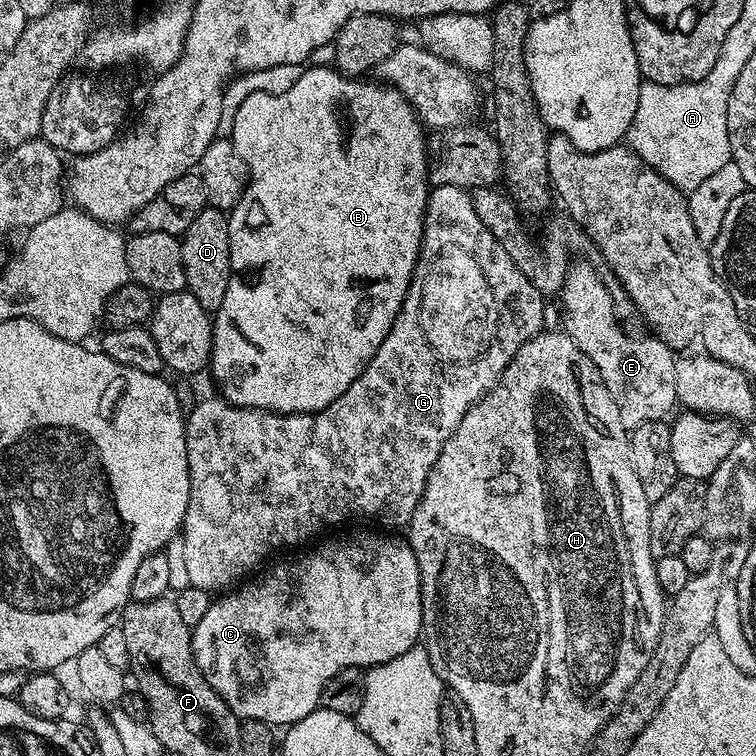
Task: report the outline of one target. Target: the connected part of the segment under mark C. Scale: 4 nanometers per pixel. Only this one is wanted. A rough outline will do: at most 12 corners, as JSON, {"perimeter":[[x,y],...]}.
{"perimeter":[[356,532],[213,599],[202,674],[297,724],[417,647],[407,539]]}

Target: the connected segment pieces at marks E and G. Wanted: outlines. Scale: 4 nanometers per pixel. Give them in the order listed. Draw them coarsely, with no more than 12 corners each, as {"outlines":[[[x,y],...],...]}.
{"outlines":[[[572,262],[562,328],[594,362],[625,426],[678,401],[676,356],[627,336],[595,268]],[[435,186],[394,326],[321,412],[184,421],[193,588],[404,530],[545,297]]]}

